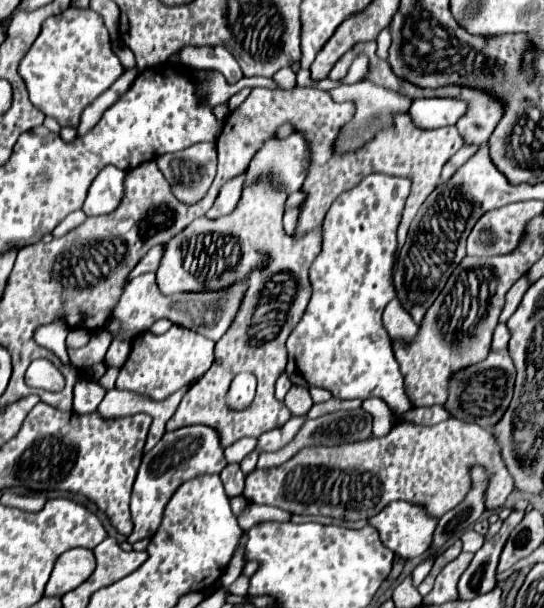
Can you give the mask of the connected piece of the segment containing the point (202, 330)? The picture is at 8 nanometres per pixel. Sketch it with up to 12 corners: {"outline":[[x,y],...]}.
{"outline":[[155,273],[123,287],[113,317],[125,337],[157,319],[217,341],[233,323],[245,281],[217,293],[161,295]]}

